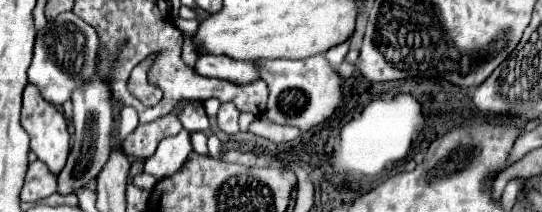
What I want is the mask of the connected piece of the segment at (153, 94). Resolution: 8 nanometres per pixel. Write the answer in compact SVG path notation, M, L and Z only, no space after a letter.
M148 55L142 63L138 63L130 75L130 81L128 81L128 89L144 103L144 105L156 105L160 99L162 99L162 91L160 87L152 85L148 81L148 71L152 67L152 63L156 61L158 55Z

